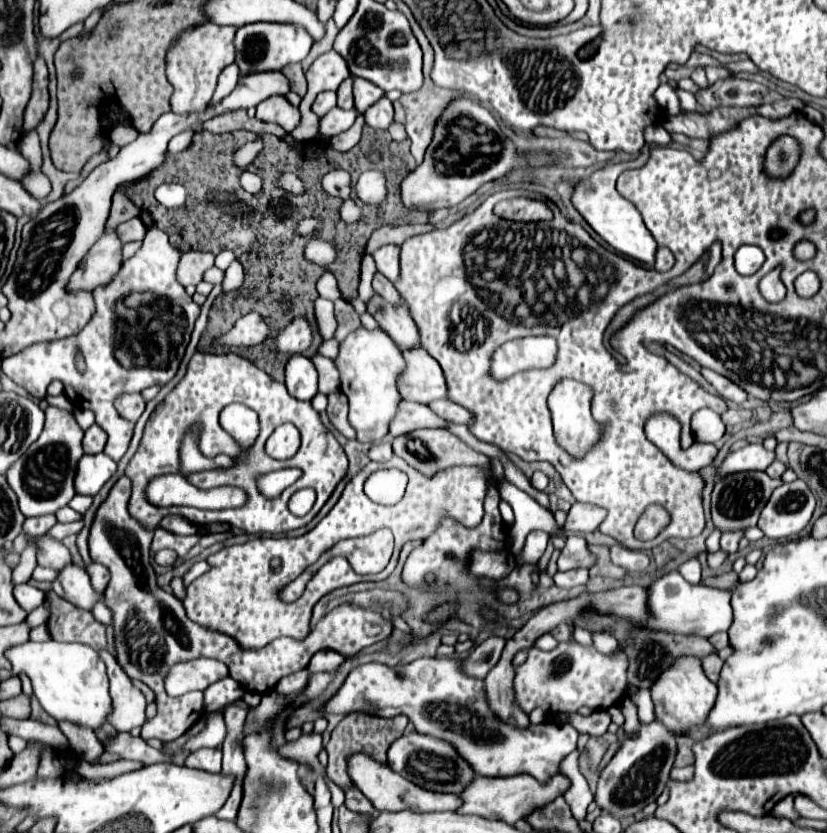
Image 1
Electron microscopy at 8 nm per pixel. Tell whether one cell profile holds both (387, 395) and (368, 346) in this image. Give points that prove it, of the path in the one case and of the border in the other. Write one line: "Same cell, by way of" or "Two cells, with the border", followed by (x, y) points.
Same cell, by way of (379, 392)

